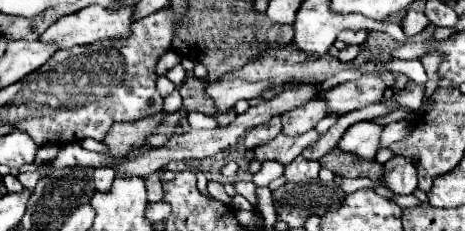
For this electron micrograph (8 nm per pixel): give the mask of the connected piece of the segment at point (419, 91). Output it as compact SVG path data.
M410 80L400 94L392 96L390 100L382 98L382 102L388 104L390 110L394 110L398 106L408 106L408 108L412 108L416 112L420 108L420 104L422 104L422 98L424 98L424 84L416 84L414 80Z

